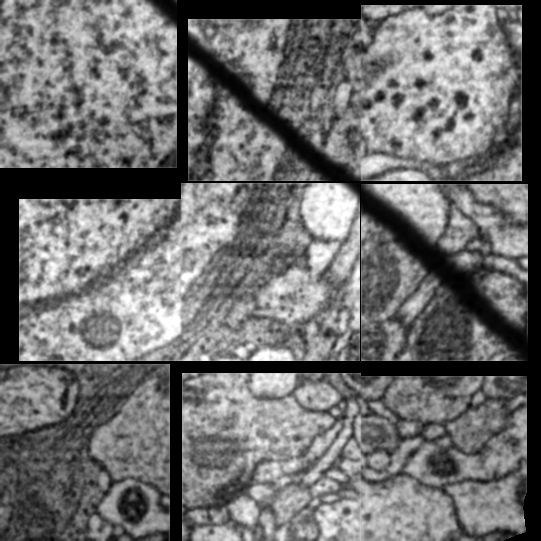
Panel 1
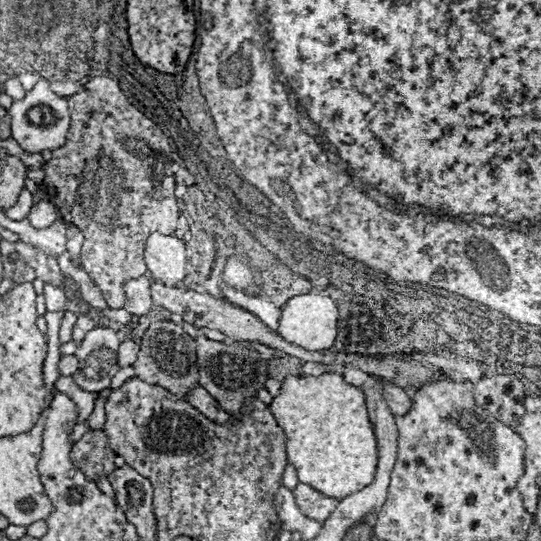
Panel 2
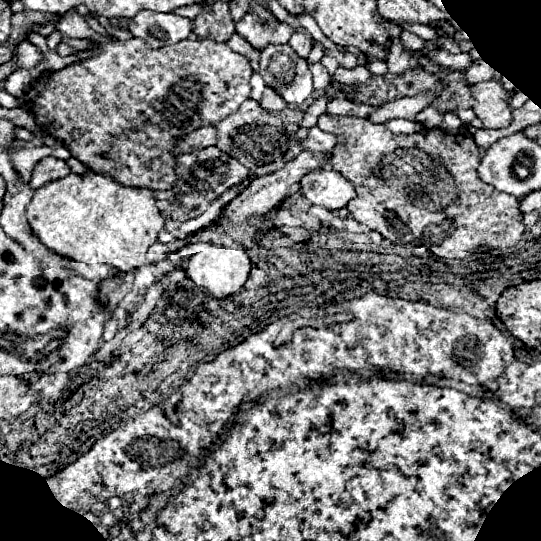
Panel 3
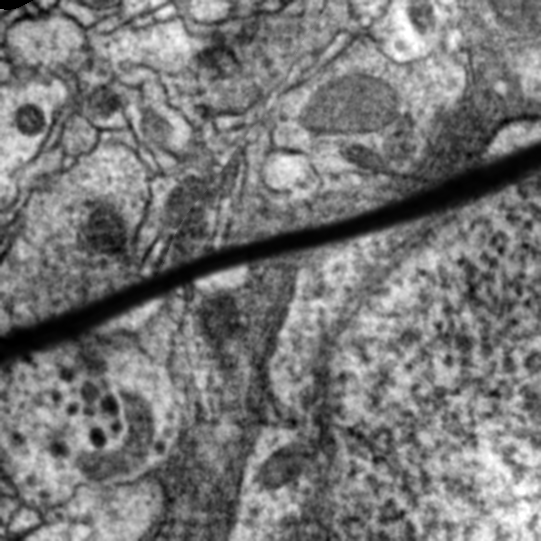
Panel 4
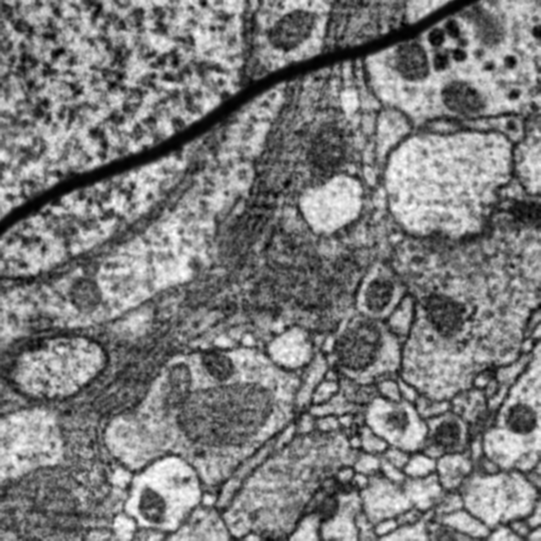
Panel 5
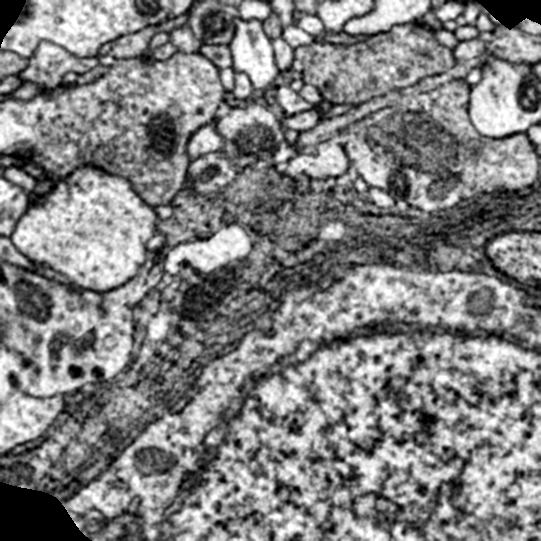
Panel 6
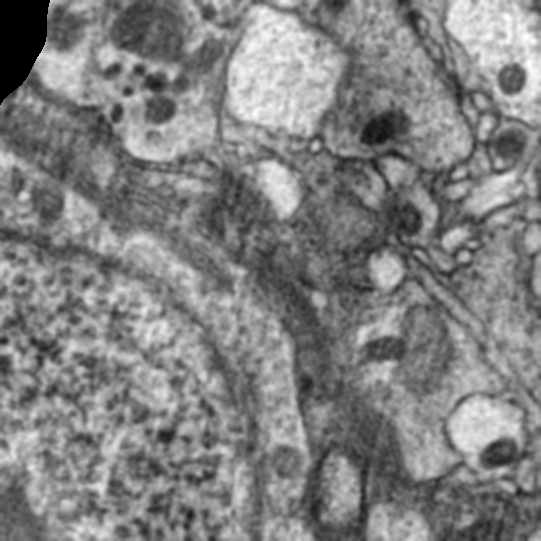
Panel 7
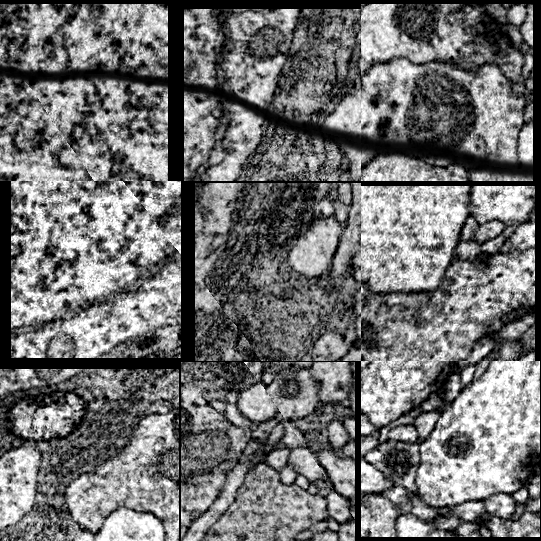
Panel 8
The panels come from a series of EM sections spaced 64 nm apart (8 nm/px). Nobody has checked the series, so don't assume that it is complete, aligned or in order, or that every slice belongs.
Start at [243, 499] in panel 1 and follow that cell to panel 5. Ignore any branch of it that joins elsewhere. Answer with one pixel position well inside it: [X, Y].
[286, 436]

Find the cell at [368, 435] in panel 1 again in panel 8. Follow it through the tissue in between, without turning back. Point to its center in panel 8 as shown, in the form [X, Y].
[349, 478]

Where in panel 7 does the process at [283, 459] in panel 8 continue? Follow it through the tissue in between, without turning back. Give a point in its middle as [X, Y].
[445, 263]

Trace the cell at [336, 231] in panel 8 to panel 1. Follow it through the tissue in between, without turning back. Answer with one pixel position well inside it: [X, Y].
[329, 206]

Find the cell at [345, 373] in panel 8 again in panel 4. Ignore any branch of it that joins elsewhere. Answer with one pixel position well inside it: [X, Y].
[145, 237]

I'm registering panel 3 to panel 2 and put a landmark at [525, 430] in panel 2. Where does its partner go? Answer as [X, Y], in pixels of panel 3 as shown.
[5, 386]

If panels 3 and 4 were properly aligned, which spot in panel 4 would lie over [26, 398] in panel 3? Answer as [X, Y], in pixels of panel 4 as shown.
[158, 503]

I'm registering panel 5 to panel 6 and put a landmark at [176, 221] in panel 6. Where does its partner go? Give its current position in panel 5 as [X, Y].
[381, 238]

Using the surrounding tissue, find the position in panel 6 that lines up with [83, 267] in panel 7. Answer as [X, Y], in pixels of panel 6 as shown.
[218, 441]

